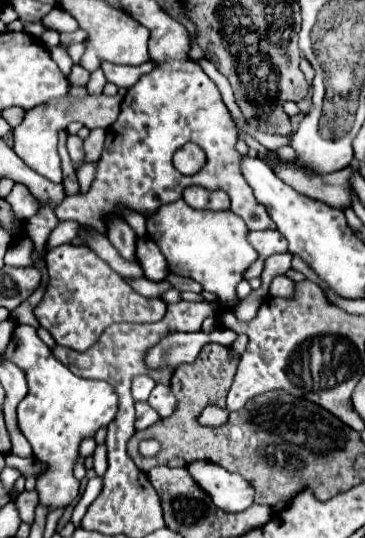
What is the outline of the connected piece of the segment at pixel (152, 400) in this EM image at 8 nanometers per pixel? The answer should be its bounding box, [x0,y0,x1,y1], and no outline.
[147,384,175,418]

